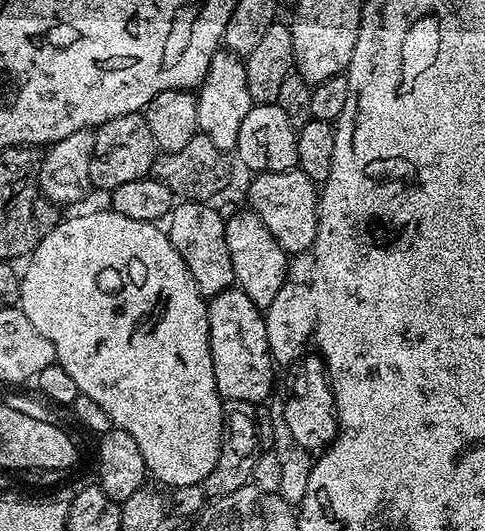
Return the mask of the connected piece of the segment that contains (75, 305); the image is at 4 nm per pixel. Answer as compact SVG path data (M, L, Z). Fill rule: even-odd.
M112 211L85 213L82 217L66 216L28 258L29 266L26 267L25 273L23 269L21 277L19 308L23 315L27 315L27 319L31 319L31 327L35 327L35 331L39 331L43 339L53 344L56 364L61 365L63 371L71 375L71 379L75 379L78 393L87 395L87 399L95 399L95 403L99 403L99 407L107 411L110 422L116 428L127 431L131 439L135 439L135 444L139 446L139 451L143 455L146 470L152 476L154 473L163 484L178 489L184 485L201 485L205 477L211 475L211 471L217 466L217 460L223 455L221 441L223 445L223 430L227 421L223 416L223 398L218 395L215 387L215 367L211 363L209 306L206 298L201 296L195 279L191 279L187 263L183 263L179 251L171 247L168 236L162 230L160 233L157 228L154 222L127 219L127 215L119 215Z

